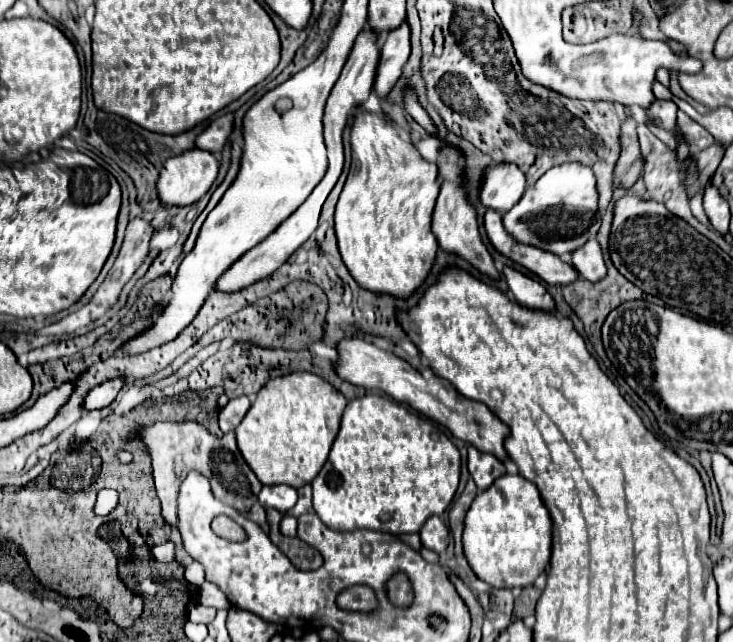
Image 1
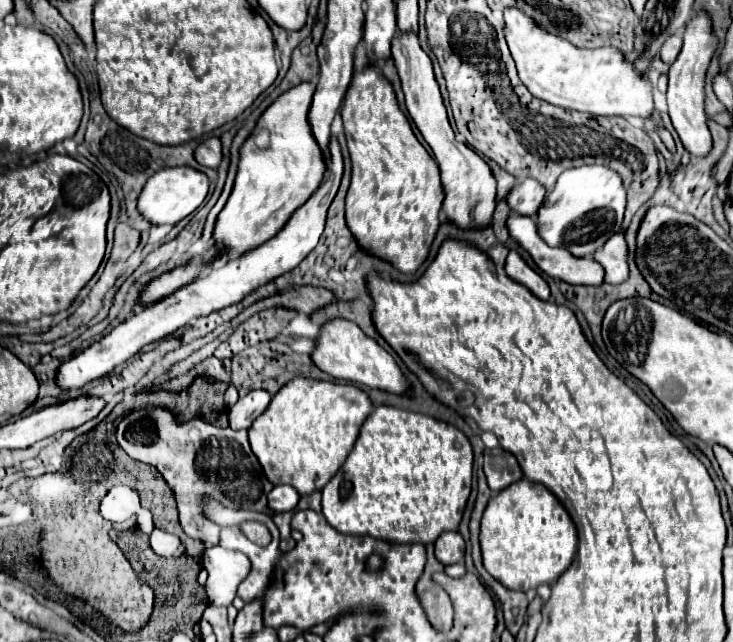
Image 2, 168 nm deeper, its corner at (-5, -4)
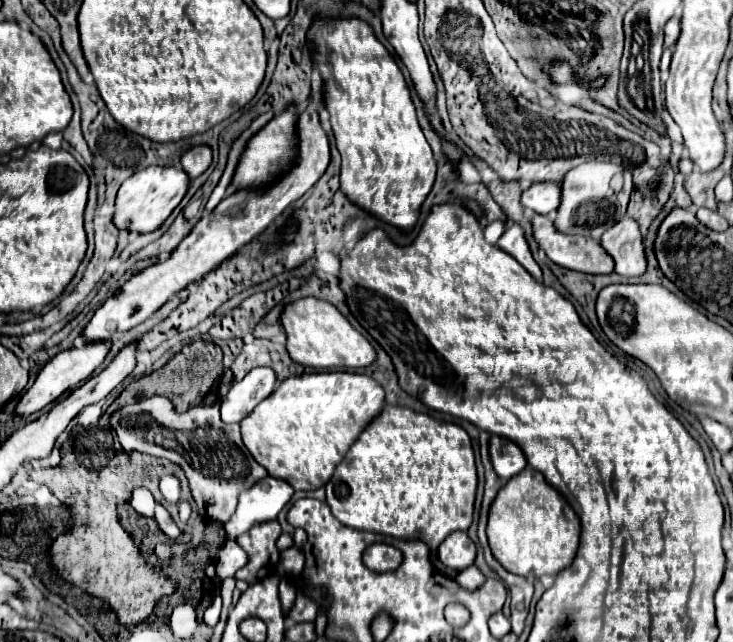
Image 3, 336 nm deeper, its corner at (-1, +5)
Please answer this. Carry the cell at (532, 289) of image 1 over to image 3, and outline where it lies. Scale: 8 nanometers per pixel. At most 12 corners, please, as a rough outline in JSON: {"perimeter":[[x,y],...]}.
{"perimeter":[[506,227],[498,247],[510,253],[538,283],[542,271],[530,253],[524,229]]}

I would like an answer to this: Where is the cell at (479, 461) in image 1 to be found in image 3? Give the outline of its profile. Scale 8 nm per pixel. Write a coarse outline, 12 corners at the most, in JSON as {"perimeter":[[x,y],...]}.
{"perimeter":[[490,437],[490,459],[504,481],[526,467],[514,441]]}

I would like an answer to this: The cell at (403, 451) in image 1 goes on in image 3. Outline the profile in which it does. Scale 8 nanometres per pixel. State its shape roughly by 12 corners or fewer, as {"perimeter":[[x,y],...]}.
{"perimeter":[[386,405],[326,483],[352,529],[472,525],[460,425]]}

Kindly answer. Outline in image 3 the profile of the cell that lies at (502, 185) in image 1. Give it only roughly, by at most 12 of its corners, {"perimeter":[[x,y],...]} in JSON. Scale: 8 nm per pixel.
{"perimeter":[[532,185],[522,193],[522,205],[538,215],[560,207],[560,185]]}

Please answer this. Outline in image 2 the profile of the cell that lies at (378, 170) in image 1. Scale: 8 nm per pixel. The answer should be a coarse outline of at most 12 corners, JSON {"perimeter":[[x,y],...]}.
{"perimeter":[[354,74],[340,116],[346,224],[402,274],[444,194],[390,82]]}

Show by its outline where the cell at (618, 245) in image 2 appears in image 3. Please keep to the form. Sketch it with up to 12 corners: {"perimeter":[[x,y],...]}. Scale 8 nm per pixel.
{"perimeter":[[622,217],[602,235],[616,273],[644,275],[640,225]]}

